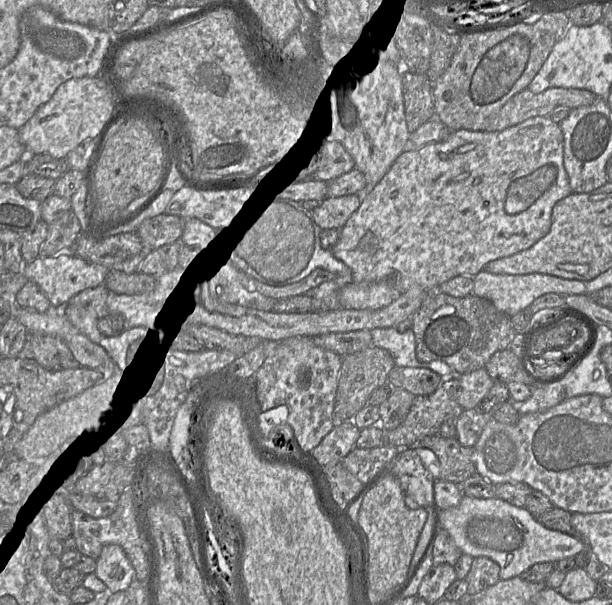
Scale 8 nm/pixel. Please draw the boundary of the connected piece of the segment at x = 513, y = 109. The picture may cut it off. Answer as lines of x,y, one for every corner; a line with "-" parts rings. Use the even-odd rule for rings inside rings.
552,87
535,94
526,88
501,107
492,121
485,124
485,131
501,131
527,119
546,116
556,107
573,109
589,105
596,99
595,94
585,89

